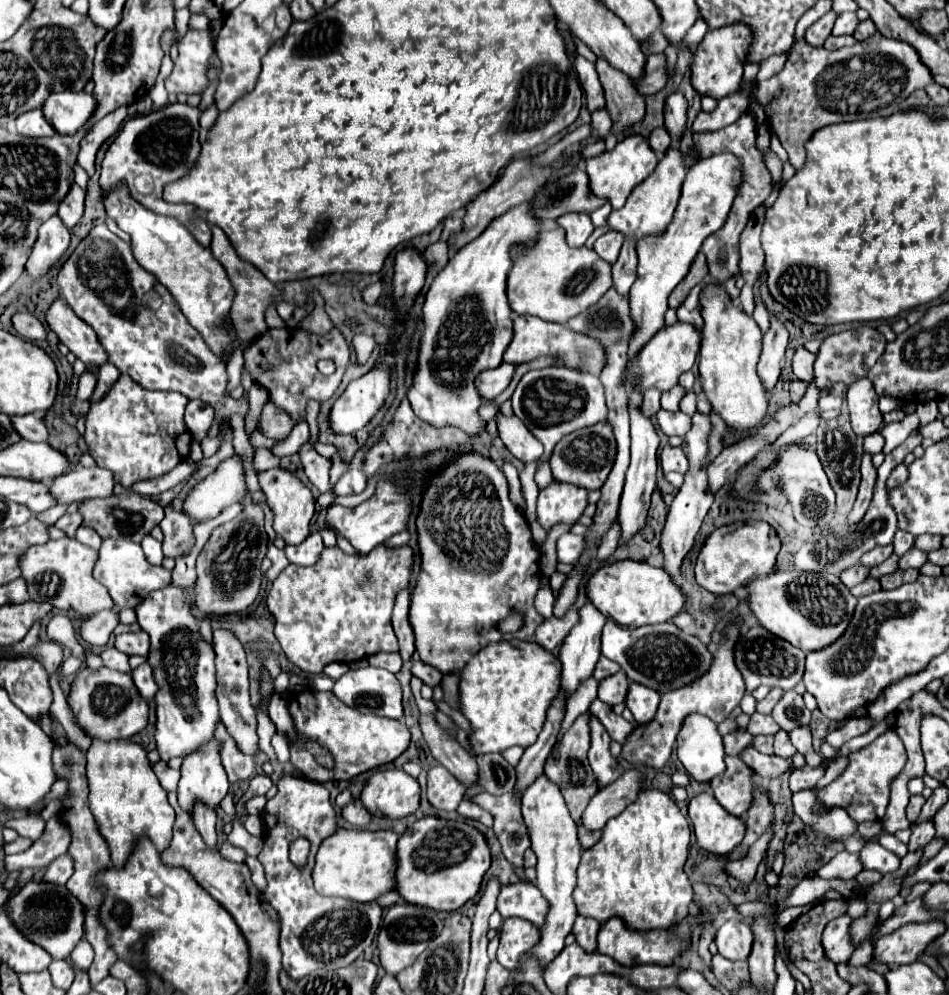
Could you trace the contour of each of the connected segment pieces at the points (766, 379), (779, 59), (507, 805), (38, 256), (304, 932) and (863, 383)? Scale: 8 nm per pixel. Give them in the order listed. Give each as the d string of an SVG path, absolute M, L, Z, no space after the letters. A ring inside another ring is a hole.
M771 315L771 327L763 335L763 351L761 351L761 359L757 363L757 375L761 377L761 383L765 385L765 389L769 389L769 391L775 387L775 383L779 379L787 339L789 339L787 329L781 325L781 321L777 317Z
M791 49L785 51L785 53L781 53L781 55L777 55L777 57L769 57L769 61L763 61L763 63L761 63L761 69L759 69L757 79L769 79L769 77L777 75L777 73L783 69L785 59L787 59L787 55L789 55L790 51Z
M515 791L499 797L493 797L489 793L479 793L477 797L471 797L471 801L491 811L491 815L495 817L493 829L503 845L505 859L515 867L523 868L525 851L531 847L531 841L521 817L519 795Z
M53 215L39 227L39 239L33 245L33 251L27 261L27 273L33 279L45 277L55 261L61 259L65 249L69 247L69 229L65 229L63 221Z
M289 773L279 781L279 791L267 801L261 817L265 821L265 833L263 849L257 859L267 877L267 889L263 893L265 901L281 919L281 953L285 973L291 979L301 979L321 967L337 969L351 965L363 949L373 943L383 911L375 901L355 903L343 897L323 897L313 889L311 873L315 867L315 853L321 841L339 829L337 813L329 801L329 791L321 783ZM297 837L305 837L311 843L309 861L303 869L297 869L289 861L289 843Z
M859 379L847 389L850 423L857 435L869 435L881 429L883 417L877 409L877 393L869 379Z

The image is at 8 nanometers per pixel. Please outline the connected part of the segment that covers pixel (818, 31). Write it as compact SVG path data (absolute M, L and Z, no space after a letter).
M827 13L823 15L817 23L813 23L807 33L805 33L805 41L811 45L811 47L823 47L825 39L831 35L831 27L833 27L833 21L835 21L835 13Z

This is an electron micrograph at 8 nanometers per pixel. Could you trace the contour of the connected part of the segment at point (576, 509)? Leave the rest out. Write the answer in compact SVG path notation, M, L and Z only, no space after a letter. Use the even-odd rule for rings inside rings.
M553 483L539 491L537 499L537 521L543 529L551 529L555 523L571 523L583 515L587 507L587 491L567 483Z

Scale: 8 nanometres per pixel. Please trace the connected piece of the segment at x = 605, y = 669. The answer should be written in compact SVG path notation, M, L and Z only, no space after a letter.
M599 657L599 661L597 661L597 665L595 665L595 671L593 671L593 677L597 679L597 681L601 681L601 679L605 679L605 677L609 677L609 675L613 675L613 673L617 673L619 671L619 665L615 663L615 661L609 661L607 657Z

